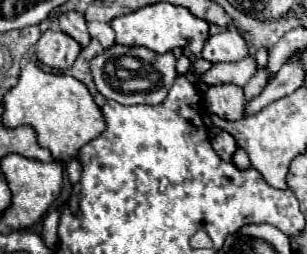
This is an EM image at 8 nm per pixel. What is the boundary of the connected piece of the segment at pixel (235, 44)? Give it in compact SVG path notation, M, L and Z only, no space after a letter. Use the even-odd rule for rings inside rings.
M235 27L223 29L221 33L209 37L209 41L205 43L205 49L203 49L203 59L211 61L211 63L241 61L247 55L249 55L247 41Z

